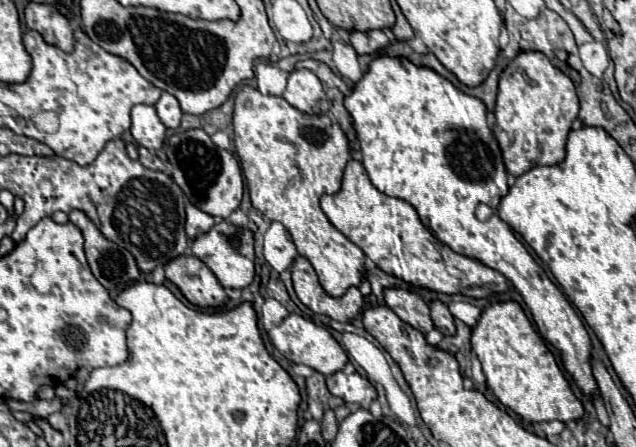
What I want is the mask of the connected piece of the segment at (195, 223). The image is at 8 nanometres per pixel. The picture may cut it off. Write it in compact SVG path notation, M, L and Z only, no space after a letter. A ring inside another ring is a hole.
M192 203L186 205L186 235L188 235L188 239L194 241L198 235L210 231L212 225L214 225L214 217L206 215Z

